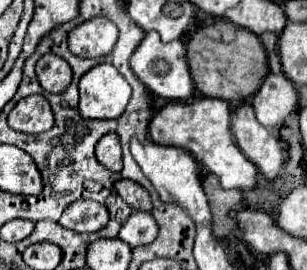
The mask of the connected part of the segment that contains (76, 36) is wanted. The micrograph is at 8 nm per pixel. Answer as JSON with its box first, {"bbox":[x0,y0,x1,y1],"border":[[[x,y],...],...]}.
{"bbox":[69,17,117,59],"border":[[[95,17],[77,25],[69,33],[69,51],[81,59],[97,59],[111,55],[117,43],[117,27],[105,17]]]}

